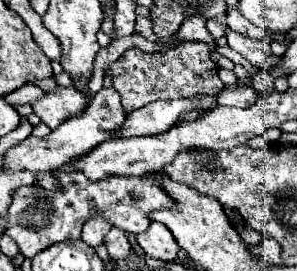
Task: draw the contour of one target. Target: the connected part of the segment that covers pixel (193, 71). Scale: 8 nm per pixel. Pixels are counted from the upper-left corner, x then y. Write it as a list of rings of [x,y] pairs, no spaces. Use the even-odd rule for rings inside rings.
[[[184,42],[182,46],[164,52],[142,52],[140,48],[130,48],[104,72],[114,74],[112,86],[120,92],[126,112],[138,110],[162,98],[214,94],[224,88],[218,78],[218,68],[210,60],[210,48],[204,42]]]

